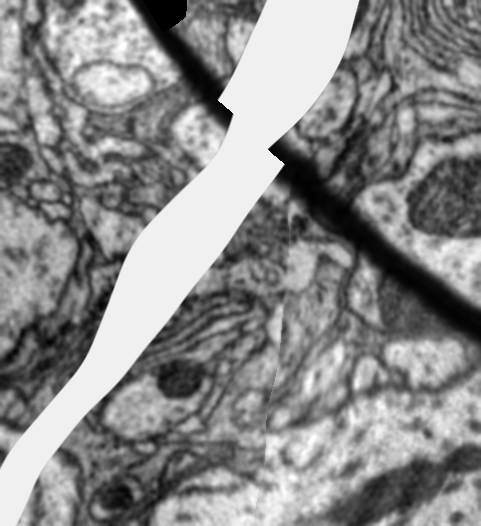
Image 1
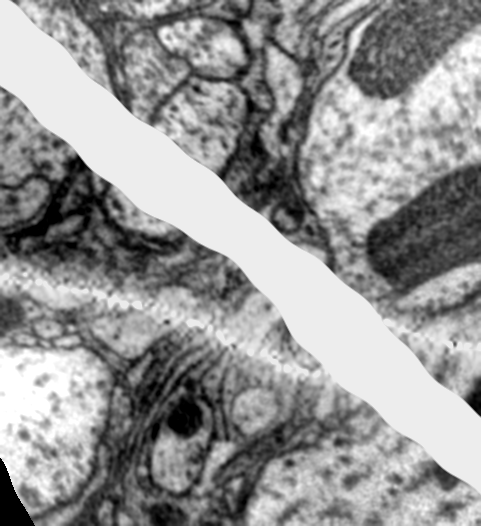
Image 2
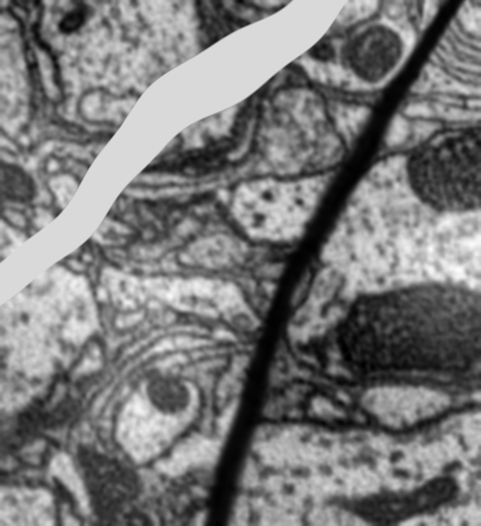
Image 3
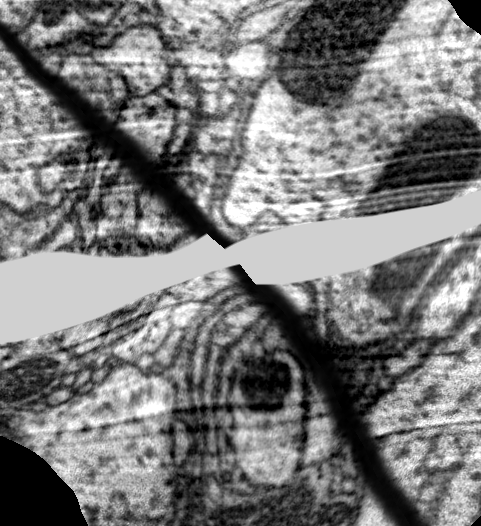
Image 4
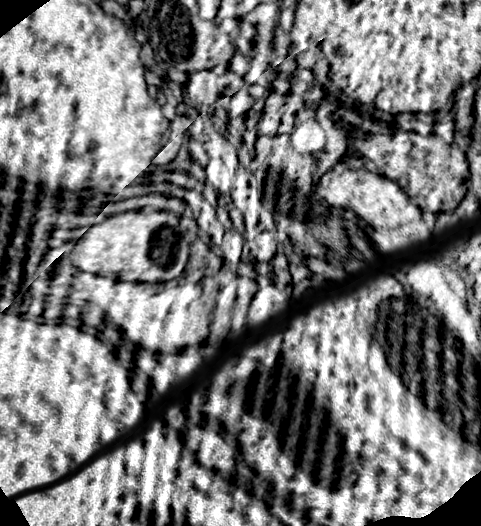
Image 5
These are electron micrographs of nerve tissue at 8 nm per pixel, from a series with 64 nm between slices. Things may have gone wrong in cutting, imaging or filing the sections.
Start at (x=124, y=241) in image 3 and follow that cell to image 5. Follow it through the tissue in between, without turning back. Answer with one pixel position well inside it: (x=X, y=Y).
(x=202, y=91)

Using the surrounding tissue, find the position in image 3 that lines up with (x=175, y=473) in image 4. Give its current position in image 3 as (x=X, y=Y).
(x=68, y=376)

